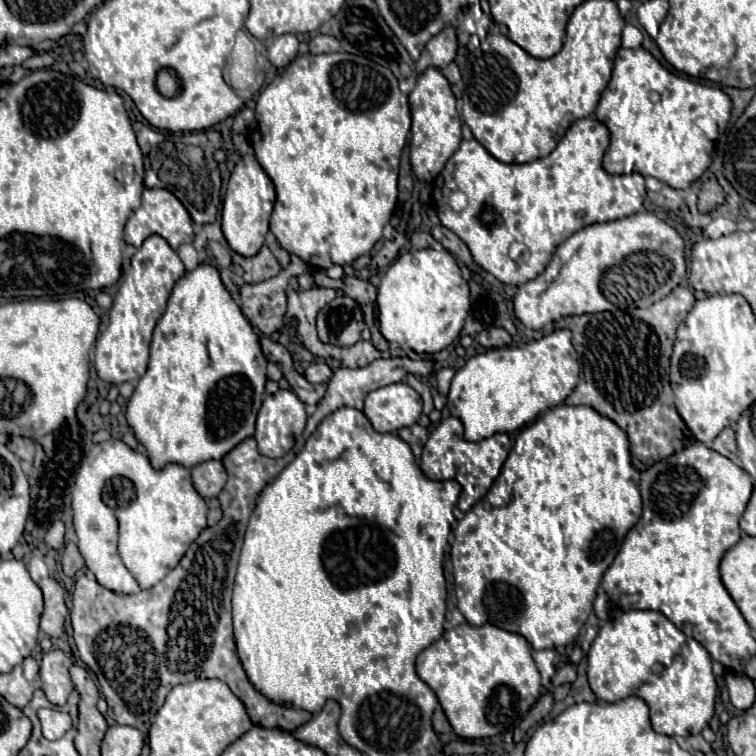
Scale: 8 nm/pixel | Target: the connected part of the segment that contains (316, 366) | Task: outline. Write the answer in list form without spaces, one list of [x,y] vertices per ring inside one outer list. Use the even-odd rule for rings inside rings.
[[[311,363],[311,365],[305,369],[305,379],[307,379],[309,383],[329,381],[329,379],[331,379],[331,369],[329,369],[325,363]]]

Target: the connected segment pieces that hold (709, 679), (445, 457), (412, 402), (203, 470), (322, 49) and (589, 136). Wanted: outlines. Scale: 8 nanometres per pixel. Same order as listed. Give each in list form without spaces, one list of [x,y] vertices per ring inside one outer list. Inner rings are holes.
[[[627,611],[617,619],[611,619],[607,625],[599,629],[589,655],[587,655],[587,677],[593,693],[601,701],[619,701],[629,695],[641,697],[651,711],[651,727],[655,733],[669,737],[689,737],[697,735],[705,729],[715,713],[715,695],[717,681],[711,669],[711,657],[707,649],[689,639],[683,631],[679,631],[661,611]]]
[[[457,417],[443,419],[429,435],[421,455],[421,470],[429,479],[455,479],[463,487],[463,491],[479,501],[493,481],[497,479],[513,443],[507,435],[493,435],[489,439],[481,439],[477,443],[463,439],[463,423]]]
[[[393,383],[371,391],[365,397],[363,413],[379,433],[395,433],[401,427],[417,423],[422,402],[407,383]]]
[[[205,461],[191,469],[191,479],[203,499],[217,497],[227,483],[227,473],[221,461]]]
[[[317,35],[311,39],[309,43],[309,51],[311,53],[333,53],[333,51],[339,51],[339,41],[335,37],[329,37],[329,35]]]
[[[595,117],[575,121],[567,129],[565,137],[559,141],[553,153],[549,153],[547,157],[535,159],[531,163],[523,163],[523,165],[519,163],[507,165],[507,163],[497,161],[475,139],[461,141],[461,147],[457,149],[457,153],[453,153],[453,157],[447,161],[445,169],[439,173],[439,177],[433,183],[433,201],[439,201],[439,207],[437,207],[439,221],[467,243],[479,267],[483,267],[487,273],[491,273],[493,277],[497,277],[499,281],[507,285],[523,285],[529,279],[535,279],[547,267],[547,263],[551,261],[551,255],[555,253],[555,247],[563,243],[569,235],[573,235],[577,229],[591,223],[599,223],[599,221],[623,219],[643,208],[643,199],[647,195],[645,179],[639,173],[628,175],[607,173],[601,167],[601,159],[607,145],[609,145],[609,129]],[[457,189],[463,191],[469,199],[469,205],[461,213],[455,213],[447,203],[451,191],[457,191]],[[515,241],[527,247],[529,251],[527,261],[515,263],[509,257],[509,247]]]

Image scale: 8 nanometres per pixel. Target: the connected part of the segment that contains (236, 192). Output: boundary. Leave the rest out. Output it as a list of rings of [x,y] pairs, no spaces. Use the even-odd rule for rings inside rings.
[[[245,155],[233,169],[225,199],[223,199],[223,235],[229,243],[229,247],[243,255],[243,257],[255,257],[259,249],[265,243],[265,235],[269,233],[269,217],[275,203],[275,189],[267,173],[261,169],[257,159],[253,155]]]

